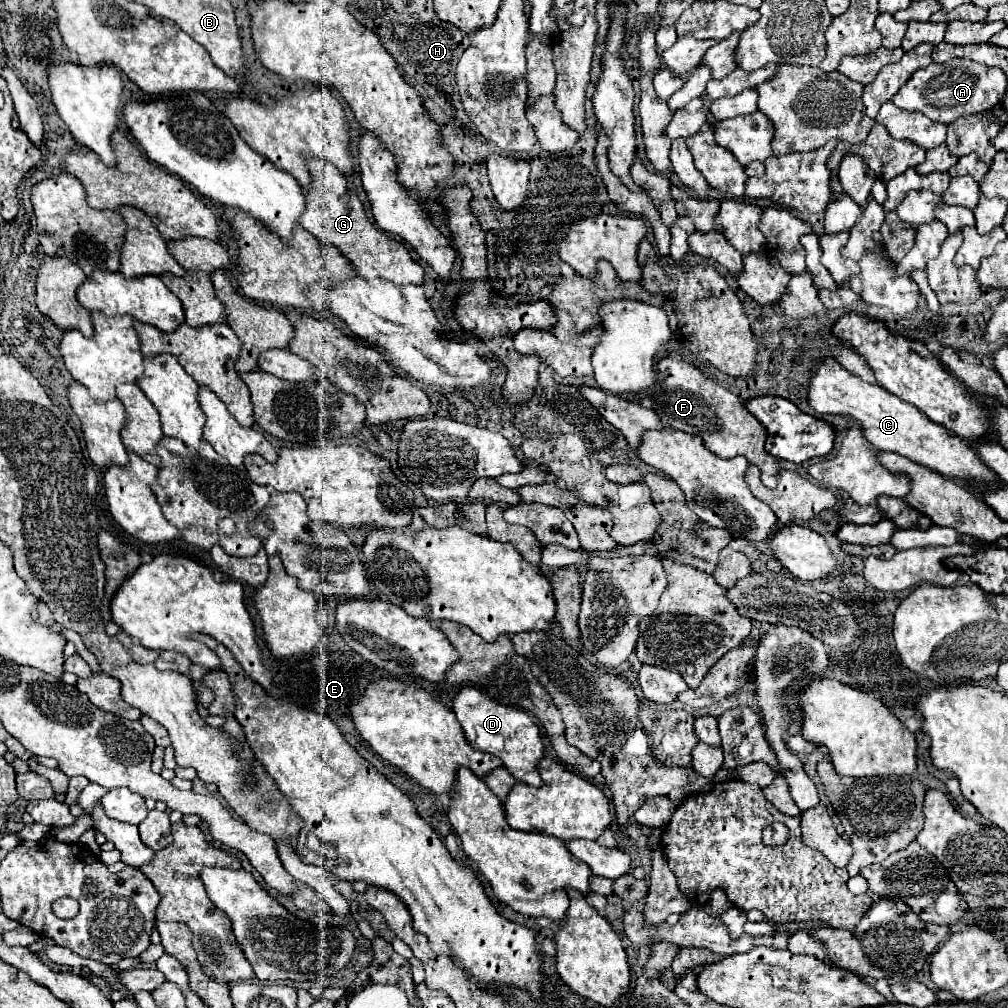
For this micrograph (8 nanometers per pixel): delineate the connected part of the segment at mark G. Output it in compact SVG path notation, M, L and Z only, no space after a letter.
M311 158L309 170L313 174L313 186L305 192L307 210L301 216L301 226L319 238L323 244L331 244L339 248L343 256L347 256L361 276L367 280L373 278L387 278L393 284L425 284L425 272L419 262L415 262L409 250L387 232L379 230L375 224L367 220L367 214L361 206L361 200L349 188L349 180L327 160Z

